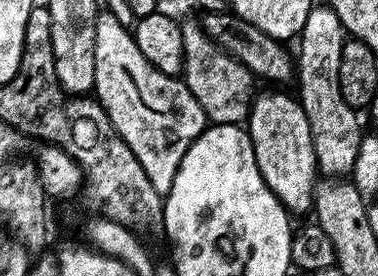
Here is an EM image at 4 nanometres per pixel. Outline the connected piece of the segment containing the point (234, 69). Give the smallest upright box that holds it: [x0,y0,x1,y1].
[182,27,256,125]

